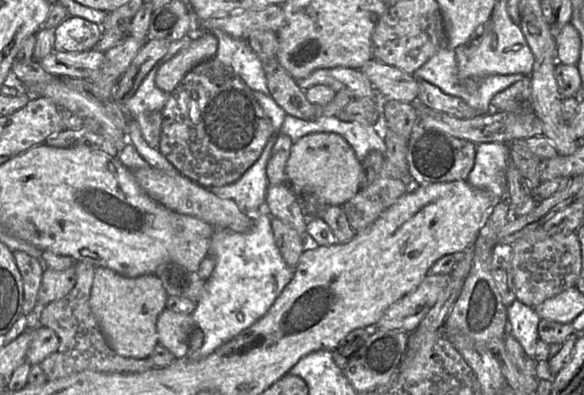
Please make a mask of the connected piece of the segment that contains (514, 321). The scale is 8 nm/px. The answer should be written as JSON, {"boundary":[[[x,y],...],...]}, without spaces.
{"boundary":[[[516,299],[507,307],[507,331],[522,345],[525,352],[535,359],[538,337],[538,325],[541,318],[534,308]]]}

